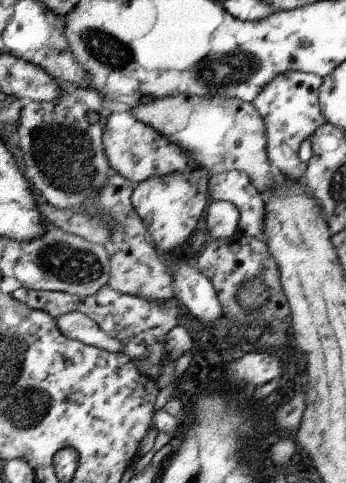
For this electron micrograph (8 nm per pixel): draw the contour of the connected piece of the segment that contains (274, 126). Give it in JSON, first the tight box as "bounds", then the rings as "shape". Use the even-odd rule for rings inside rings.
{"bounds":[252,71,326,181],"shape":[[[290,71],[270,81],[270,85],[266,85],[266,89],[262,89],[262,93],[258,93],[258,97],[252,101],[266,127],[266,153],[272,171],[278,175],[276,177],[278,181],[300,181],[302,161],[298,157],[298,149],[302,141],[306,141],[318,127],[326,123],[318,103],[320,85],[322,85],[322,77],[318,75]]]}

